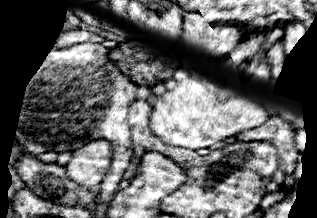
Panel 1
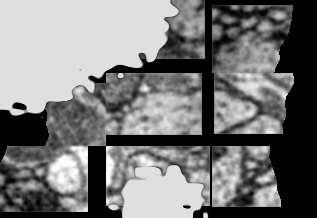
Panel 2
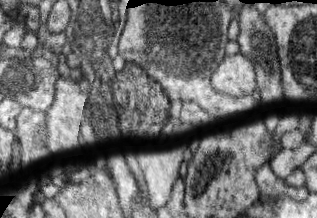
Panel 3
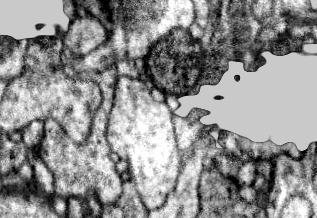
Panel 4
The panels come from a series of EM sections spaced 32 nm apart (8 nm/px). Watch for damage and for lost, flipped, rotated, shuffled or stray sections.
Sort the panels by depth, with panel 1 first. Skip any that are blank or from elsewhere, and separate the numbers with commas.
1, 3, 2, 4

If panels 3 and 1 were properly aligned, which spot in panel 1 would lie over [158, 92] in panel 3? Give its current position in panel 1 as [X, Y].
[130, 73]

